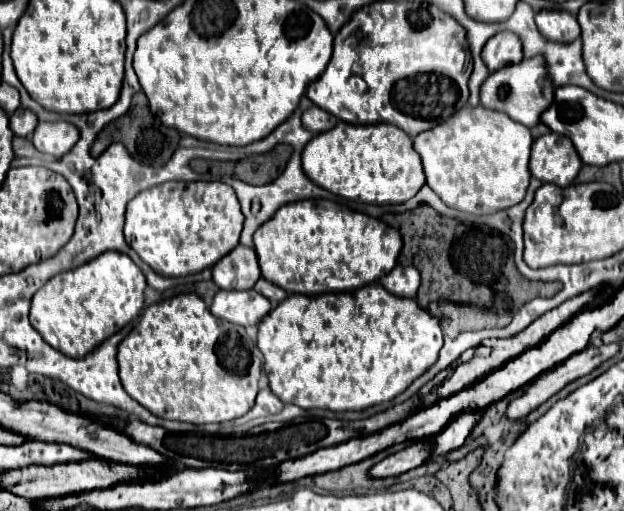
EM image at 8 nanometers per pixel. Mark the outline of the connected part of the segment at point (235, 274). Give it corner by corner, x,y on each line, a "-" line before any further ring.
237,245
213,267
213,281
219,289
251,289
261,277
257,255
251,247

